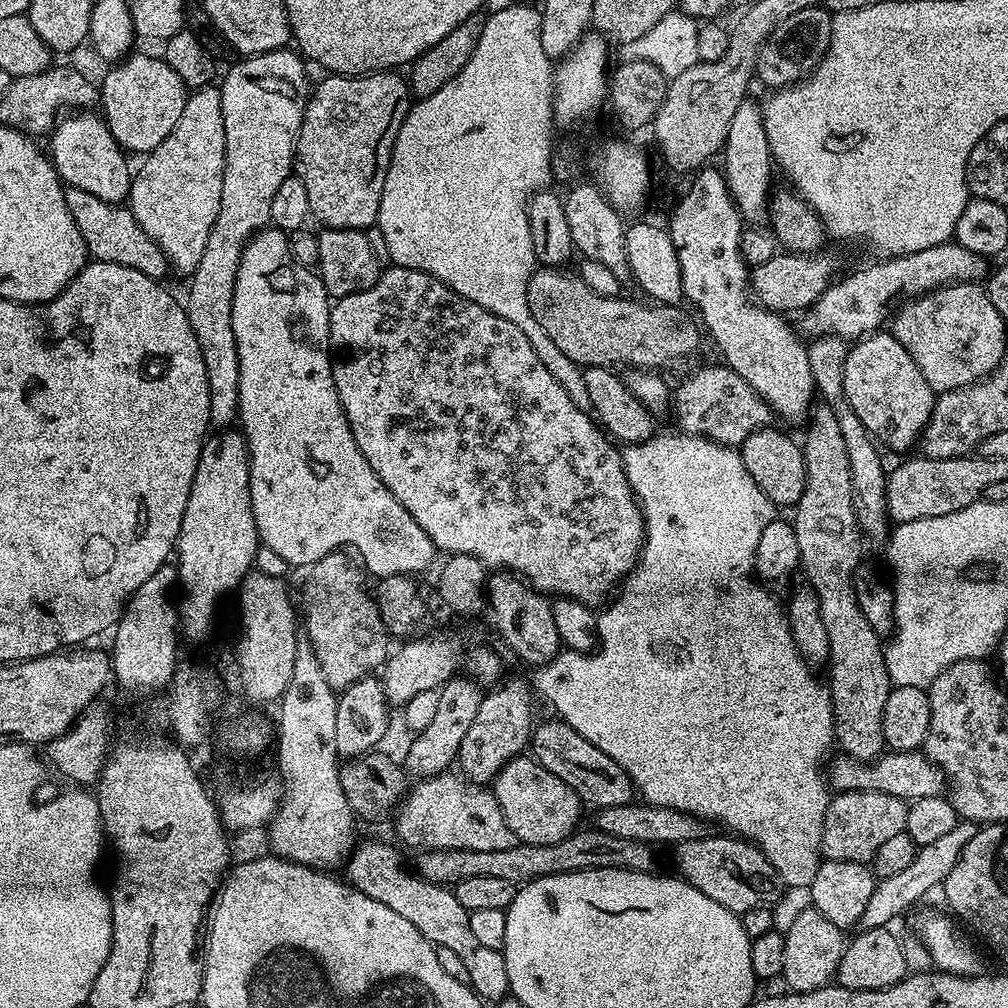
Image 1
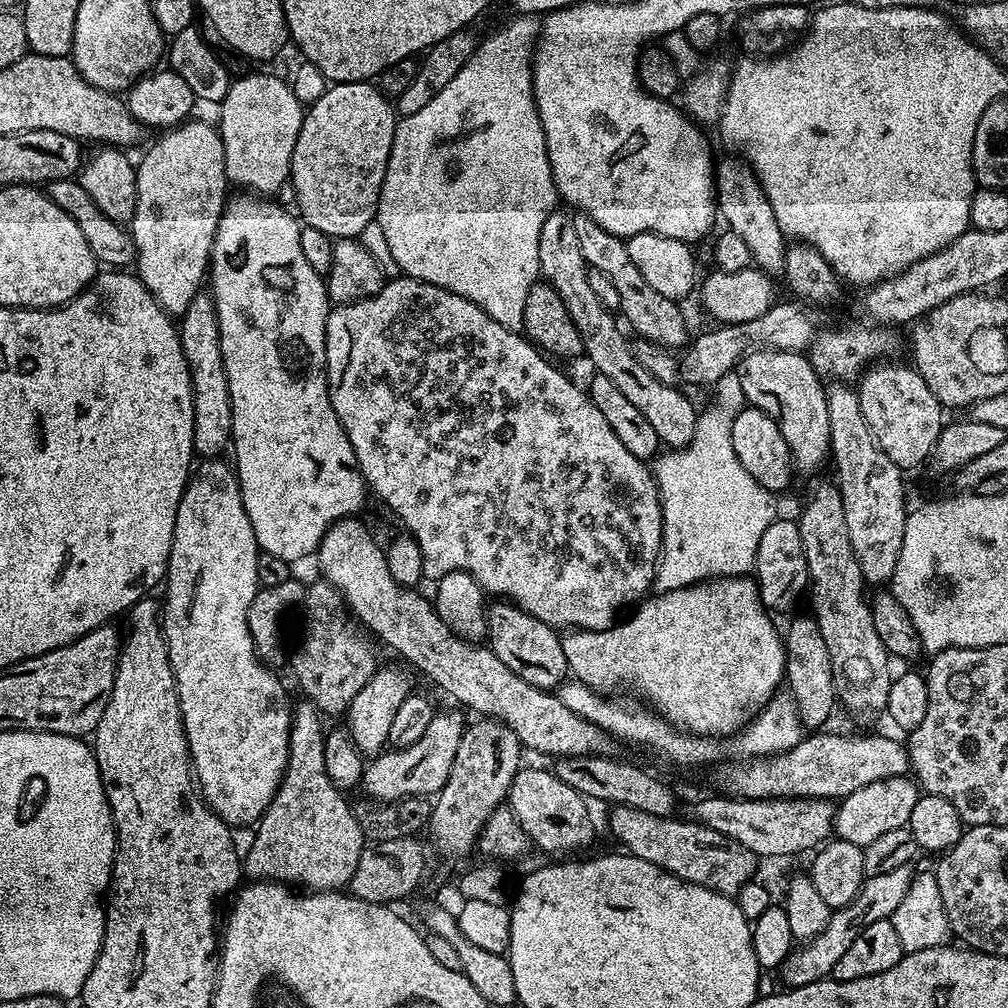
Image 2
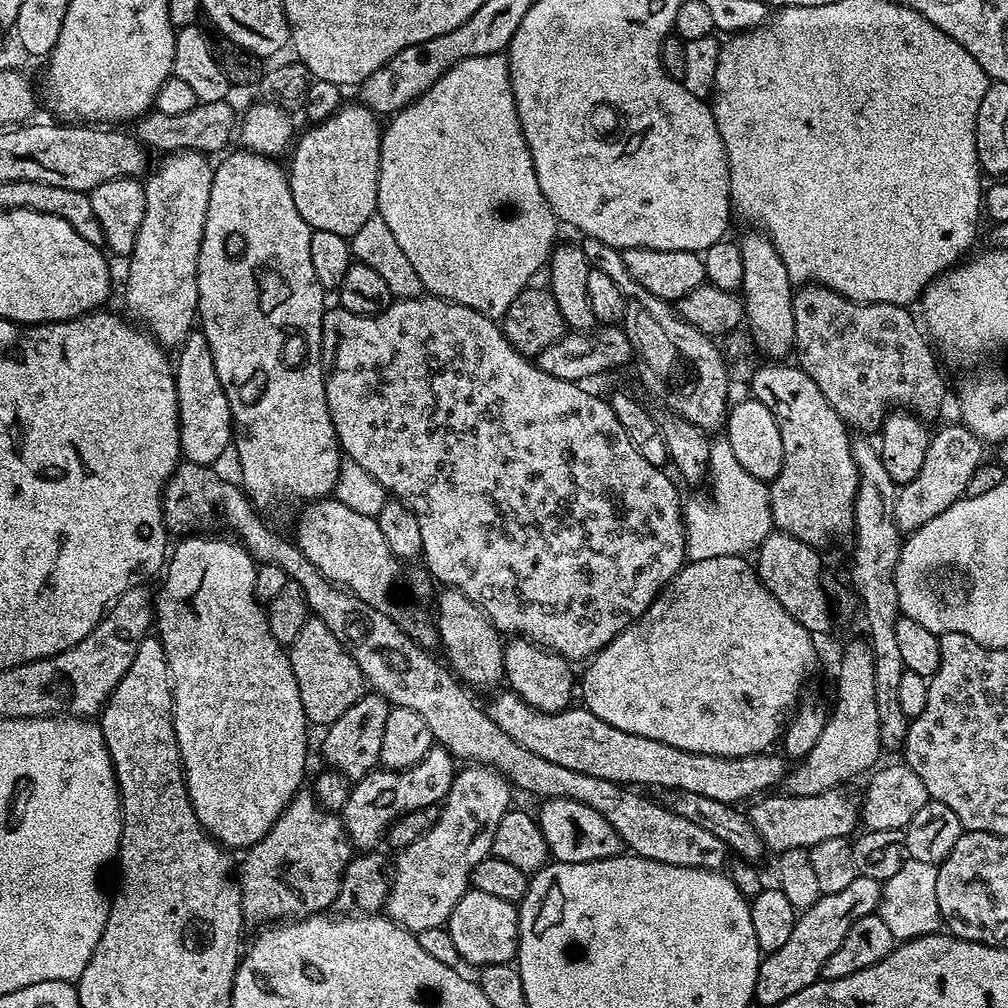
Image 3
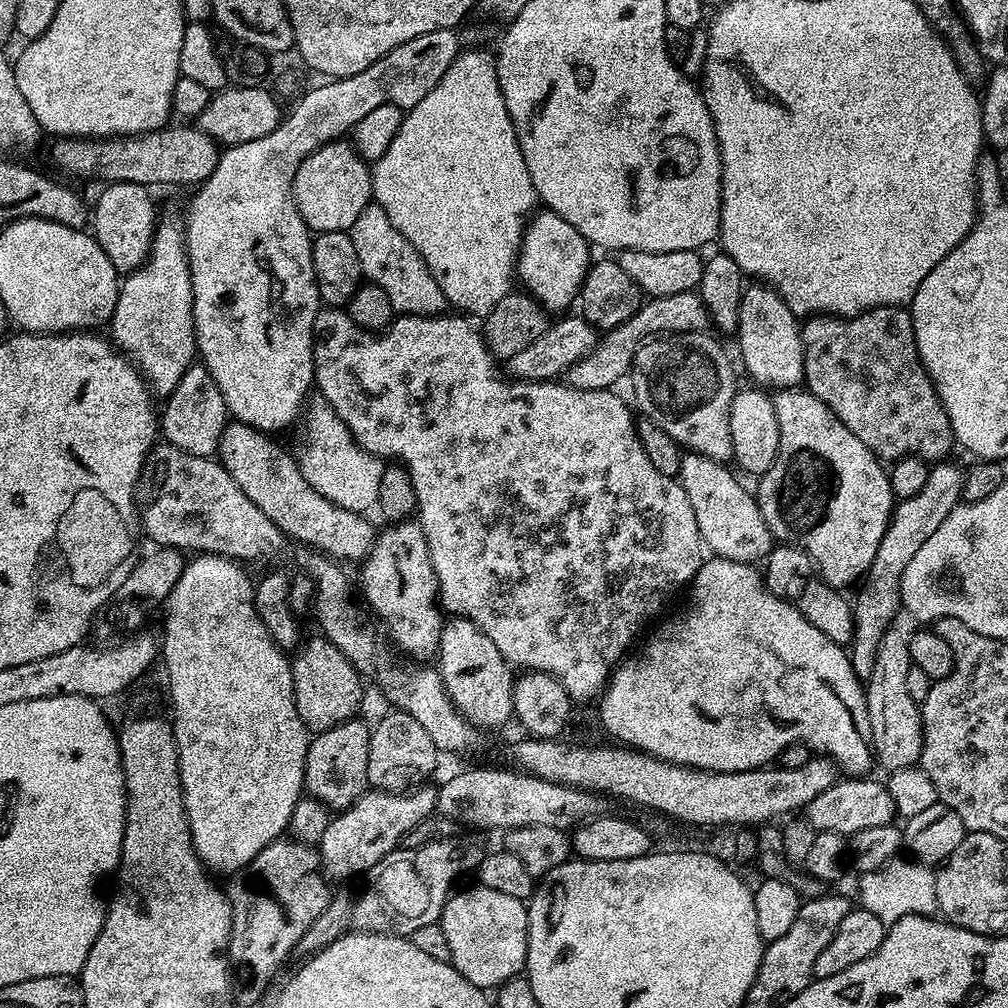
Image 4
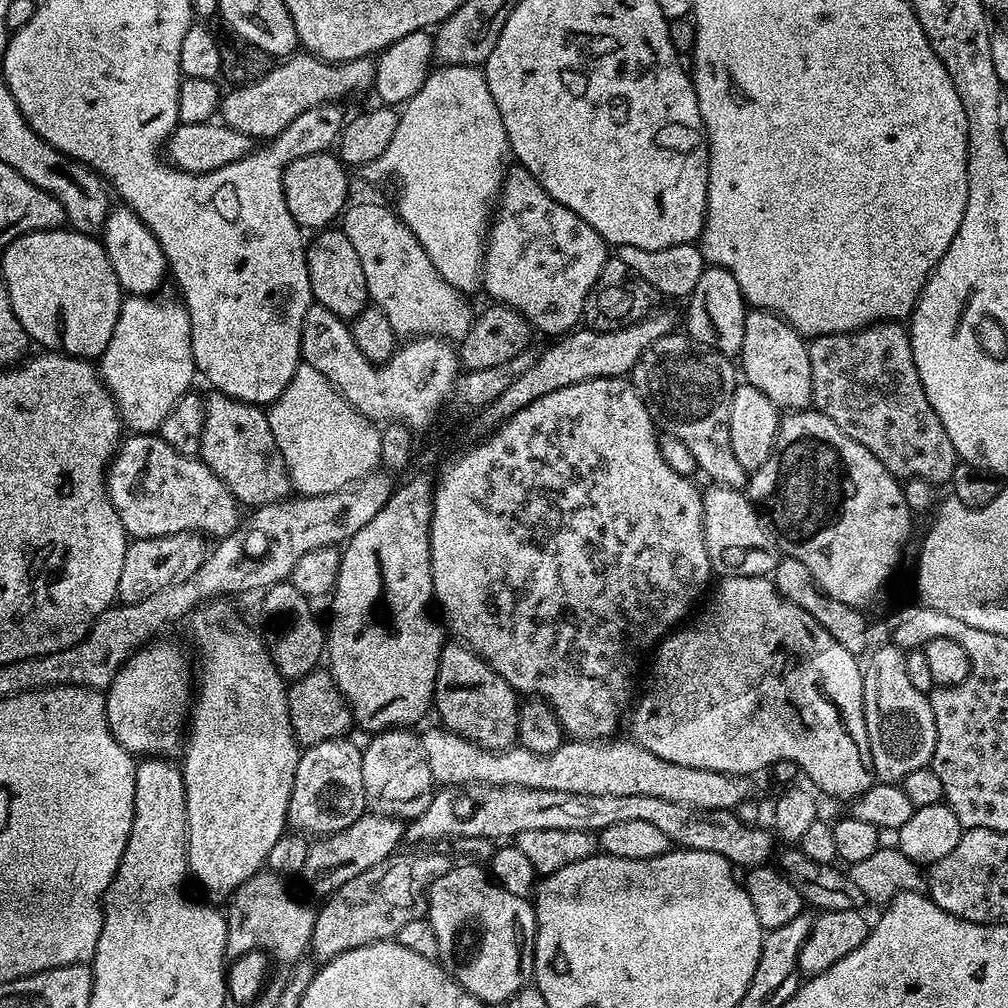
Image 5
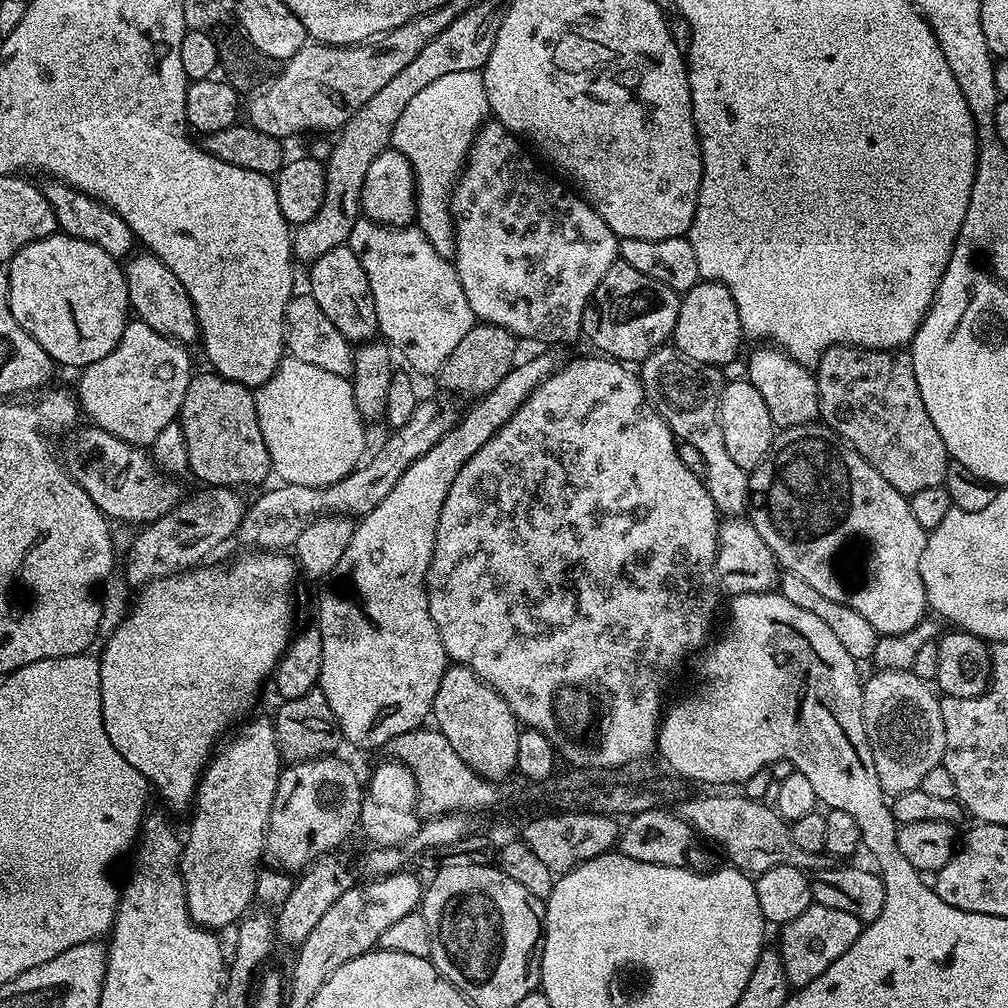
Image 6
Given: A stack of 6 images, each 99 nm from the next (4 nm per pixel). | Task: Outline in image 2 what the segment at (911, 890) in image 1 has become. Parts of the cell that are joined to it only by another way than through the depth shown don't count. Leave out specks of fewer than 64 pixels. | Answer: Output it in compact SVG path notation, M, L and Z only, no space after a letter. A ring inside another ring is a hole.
M912 864L898 866L898 870L890 870L890 874L878 874L865 879L859 894L844 908L835 909L831 913L831 920L821 932L808 940L803 946L797 947L780 965L779 975L784 975L785 985L788 988L806 986L810 982L827 980L831 977L834 965L838 963L838 958L846 954L846 949L862 934L862 930L870 922L878 922L892 917L898 906L902 904L909 886L914 877Z

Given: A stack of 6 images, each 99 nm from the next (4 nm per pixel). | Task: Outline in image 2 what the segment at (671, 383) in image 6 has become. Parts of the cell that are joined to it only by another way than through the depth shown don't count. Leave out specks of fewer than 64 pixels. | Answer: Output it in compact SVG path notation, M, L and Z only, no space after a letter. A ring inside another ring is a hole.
M576 214L572 216L572 221L574 231L578 233L578 243L582 245L582 258L589 268L602 270L606 278L614 282L620 299L619 311L624 312L629 326L636 331L635 335L645 340L653 340L655 344L673 350L689 343L690 331L688 332L688 324L680 313L681 305L670 298L662 298L658 290L653 290L647 284L646 278L642 278L642 273L638 271L638 266L634 266L633 260L630 259L627 243L621 237L602 230L602 226L594 222L594 218Z

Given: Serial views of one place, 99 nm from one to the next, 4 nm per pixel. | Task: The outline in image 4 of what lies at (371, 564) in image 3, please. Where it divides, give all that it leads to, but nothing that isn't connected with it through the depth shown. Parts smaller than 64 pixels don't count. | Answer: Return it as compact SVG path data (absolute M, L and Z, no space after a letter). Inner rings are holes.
M229 422L224 428L218 449L218 459L230 478L238 482L242 494L278 526L285 537L301 540L304 546L337 561L363 561L372 549L377 529L372 529L368 516L333 505L306 482L297 457L275 444L267 432L259 432L249 424Z

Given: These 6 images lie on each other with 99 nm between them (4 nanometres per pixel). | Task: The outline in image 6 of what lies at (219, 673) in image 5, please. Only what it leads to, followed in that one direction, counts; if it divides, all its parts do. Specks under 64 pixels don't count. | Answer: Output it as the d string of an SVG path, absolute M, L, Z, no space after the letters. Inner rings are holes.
M271 719L251 720L232 744L209 759L196 785L196 813L180 853L188 913L195 924L209 930L235 925L253 907L256 873L265 855L264 831L280 781L282 757L276 744L275 723Z

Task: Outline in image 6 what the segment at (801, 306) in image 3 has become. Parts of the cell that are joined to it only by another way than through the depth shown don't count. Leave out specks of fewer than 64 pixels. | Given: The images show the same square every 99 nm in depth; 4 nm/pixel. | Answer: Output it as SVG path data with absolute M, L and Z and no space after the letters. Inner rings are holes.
M835 344L814 365L819 419L866 458L894 490L910 497L918 490L941 487L950 463L946 442L934 430L914 378L914 362L904 350L854 348Z

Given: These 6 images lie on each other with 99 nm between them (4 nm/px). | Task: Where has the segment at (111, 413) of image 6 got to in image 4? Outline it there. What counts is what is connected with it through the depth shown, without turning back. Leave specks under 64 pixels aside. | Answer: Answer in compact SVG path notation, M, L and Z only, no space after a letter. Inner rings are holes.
M168 212L165 216L163 213L157 219L148 259L121 283L114 314L110 321L111 328L111 343L135 364L137 372L144 377L145 384L157 397L169 396L174 386L178 386L182 374L186 374L186 370L197 359L196 327L192 313L192 279L188 269L188 251L184 249L181 213Z

